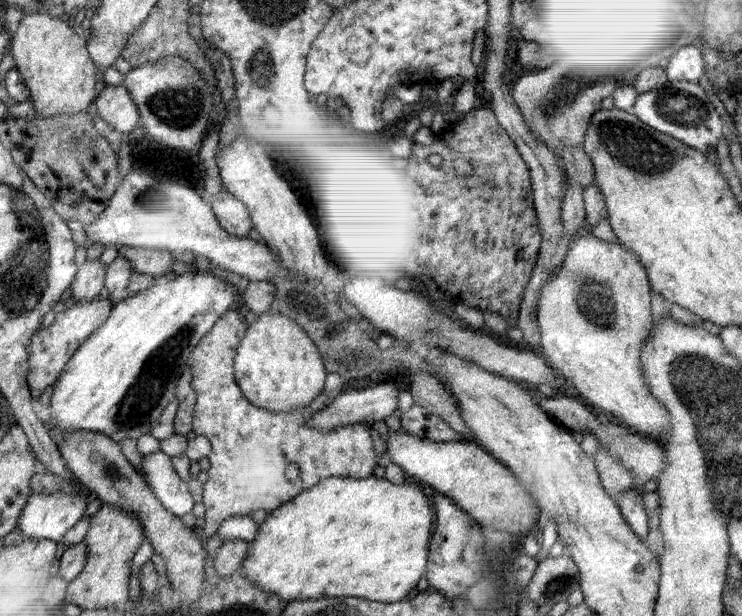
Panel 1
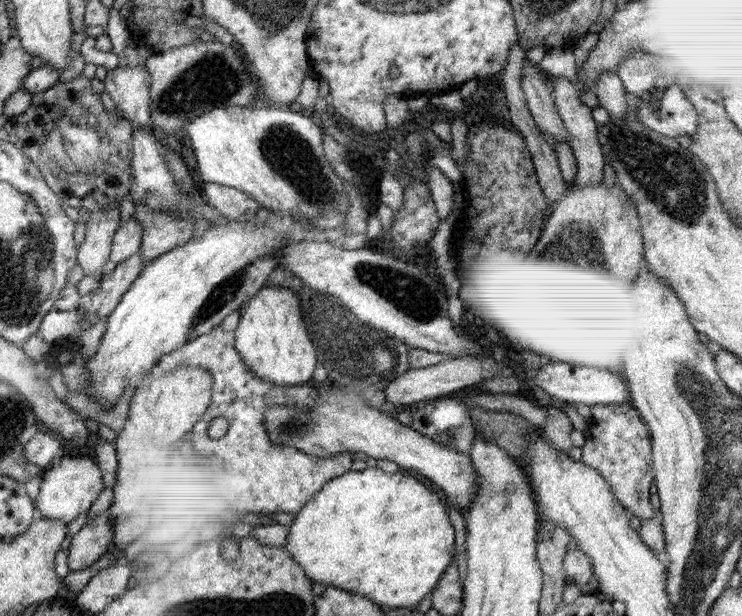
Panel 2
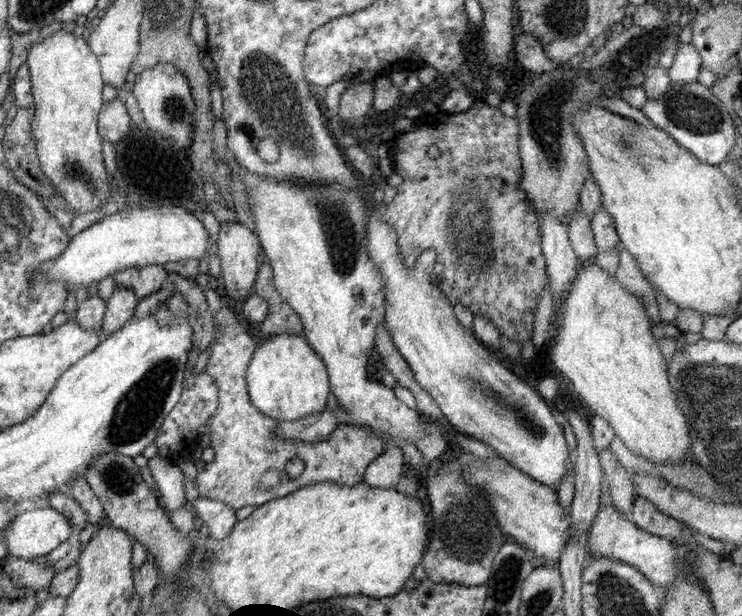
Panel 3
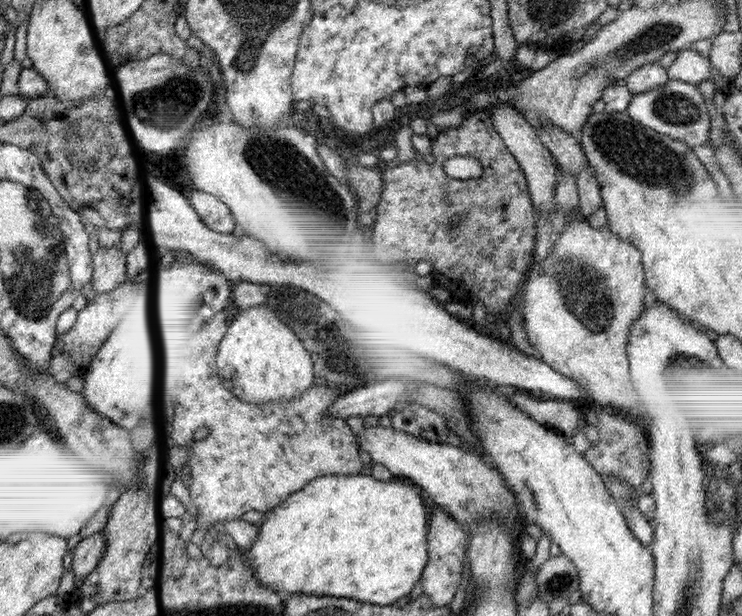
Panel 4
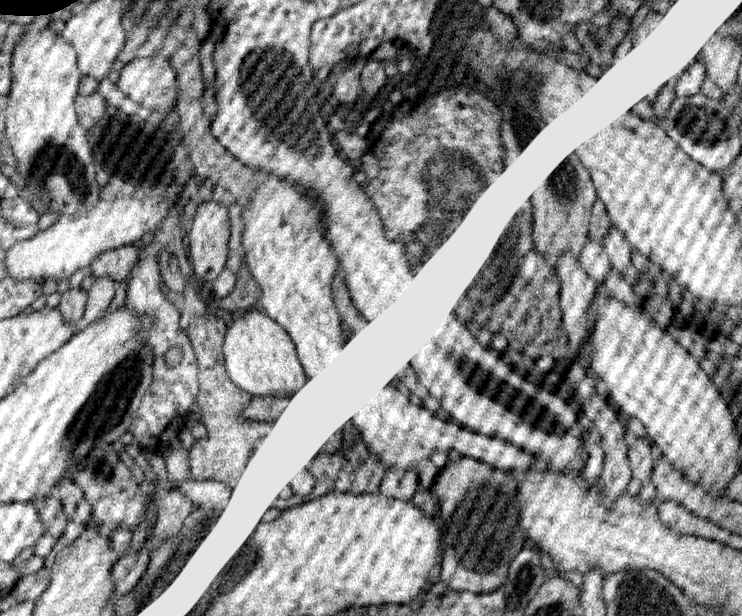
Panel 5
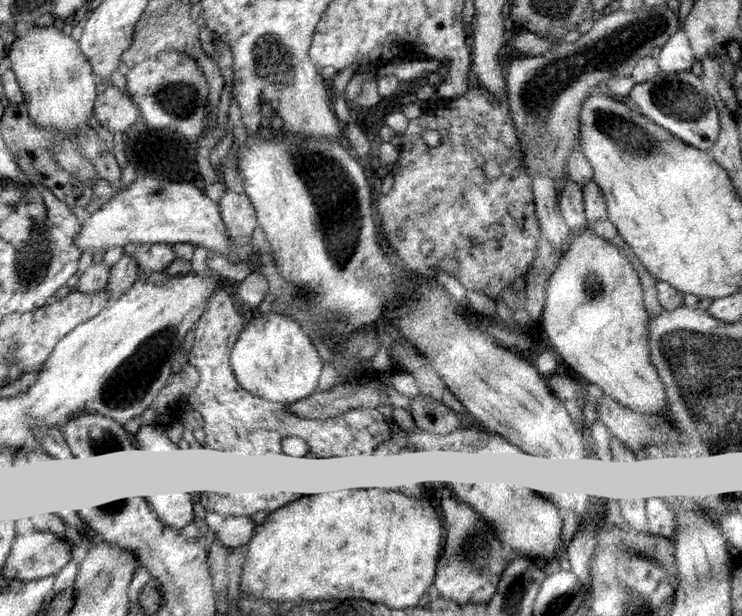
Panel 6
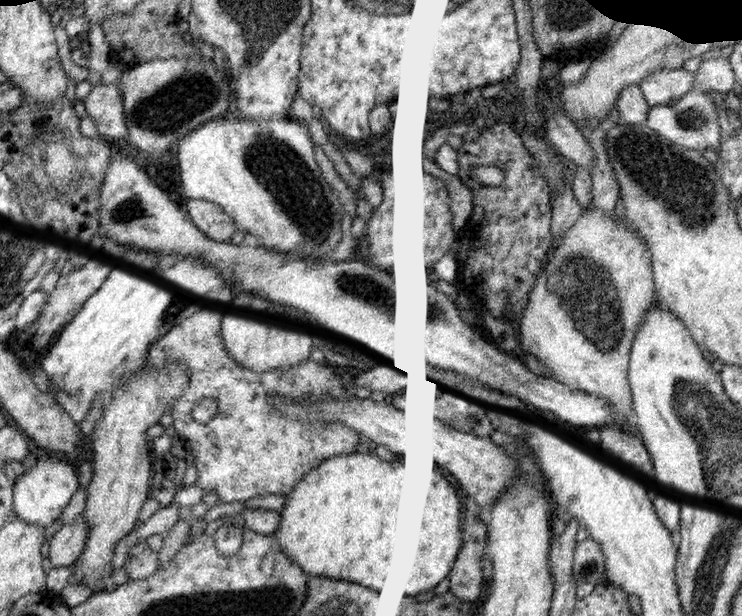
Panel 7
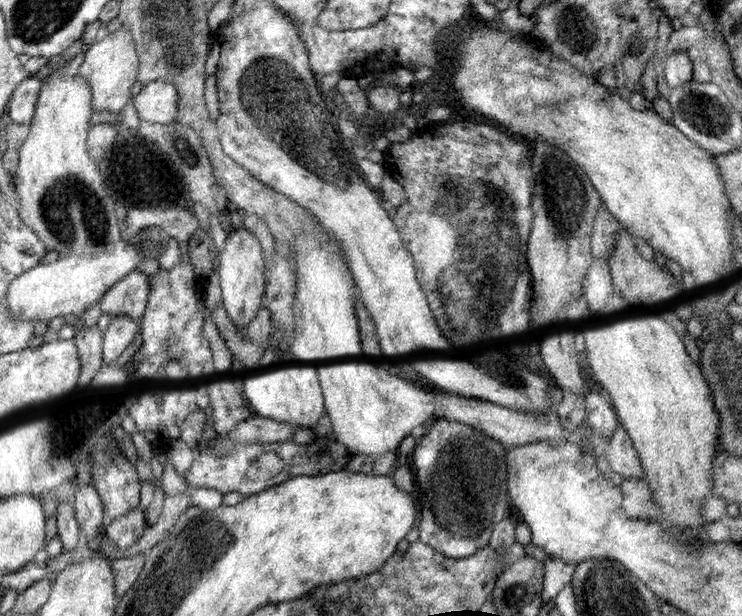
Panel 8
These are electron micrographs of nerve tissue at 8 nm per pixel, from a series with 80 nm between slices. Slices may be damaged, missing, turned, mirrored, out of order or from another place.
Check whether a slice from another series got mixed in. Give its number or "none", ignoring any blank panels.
none

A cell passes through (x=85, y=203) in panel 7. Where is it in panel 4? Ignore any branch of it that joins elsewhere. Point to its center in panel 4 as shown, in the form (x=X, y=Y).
(x=94, y=161)

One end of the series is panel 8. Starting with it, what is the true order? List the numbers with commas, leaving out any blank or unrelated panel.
8, 5, 3, 6, 1, 4, 7, 2

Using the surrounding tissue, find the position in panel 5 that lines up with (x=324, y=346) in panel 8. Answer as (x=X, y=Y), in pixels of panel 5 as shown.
(x=289, y=299)

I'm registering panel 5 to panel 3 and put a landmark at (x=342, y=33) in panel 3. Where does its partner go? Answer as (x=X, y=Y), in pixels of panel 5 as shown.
(x=342, y=25)

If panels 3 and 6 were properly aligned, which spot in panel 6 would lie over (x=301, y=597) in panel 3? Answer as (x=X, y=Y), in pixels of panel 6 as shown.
(x=323, y=598)

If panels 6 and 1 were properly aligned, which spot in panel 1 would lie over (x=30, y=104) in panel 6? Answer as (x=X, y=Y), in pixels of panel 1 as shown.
(x=31, y=104)

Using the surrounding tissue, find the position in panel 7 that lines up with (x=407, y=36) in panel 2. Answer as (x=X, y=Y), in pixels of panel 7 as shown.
(x=393, y=41)

